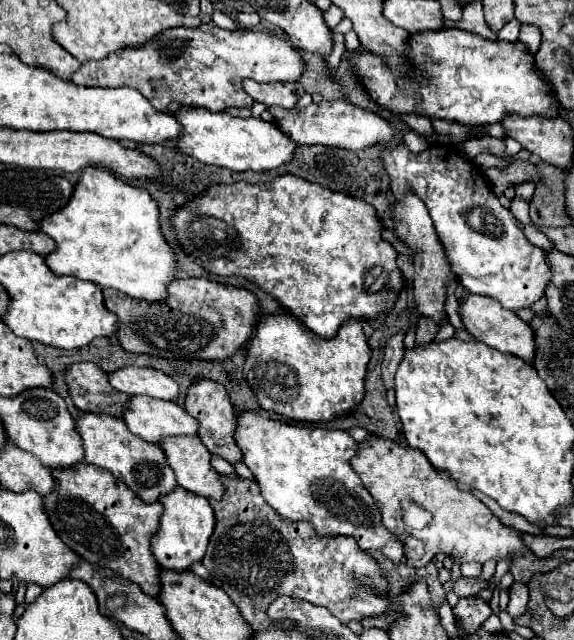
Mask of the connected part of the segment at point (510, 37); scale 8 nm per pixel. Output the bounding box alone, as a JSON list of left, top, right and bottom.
[498,18,520,42]

